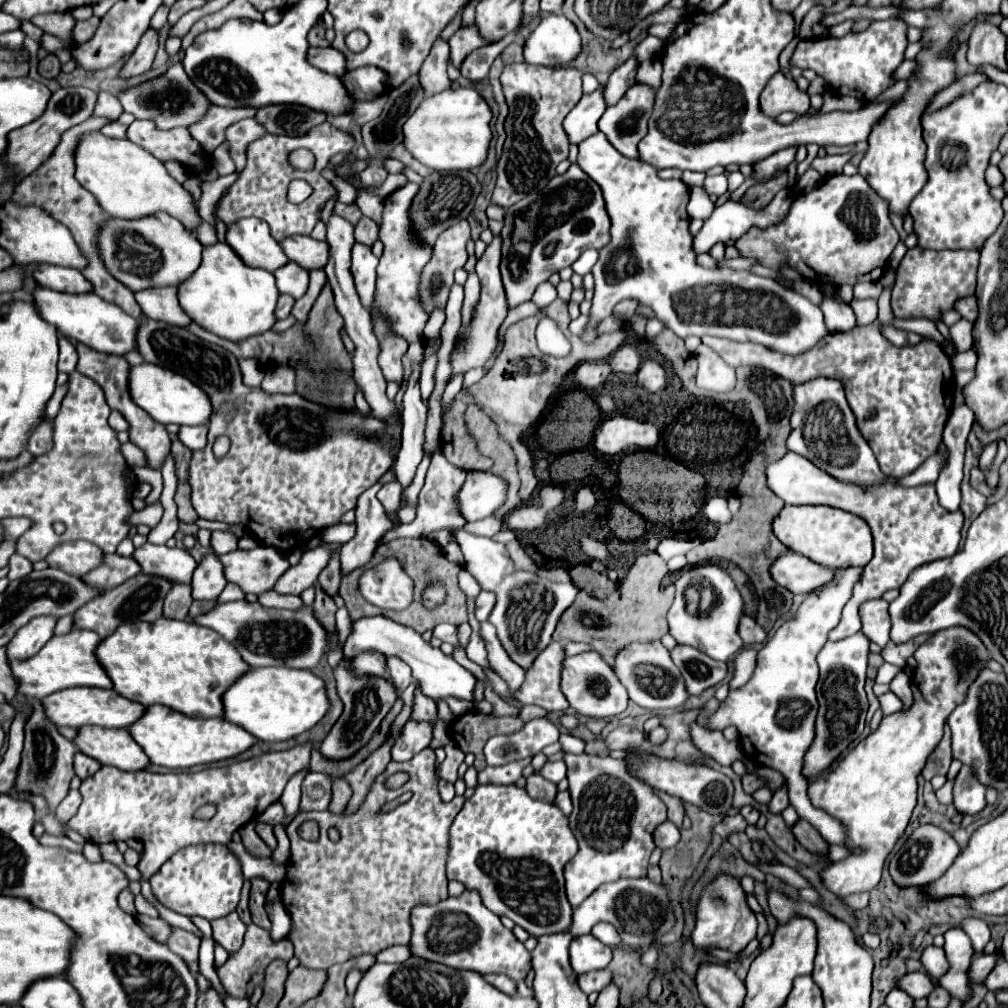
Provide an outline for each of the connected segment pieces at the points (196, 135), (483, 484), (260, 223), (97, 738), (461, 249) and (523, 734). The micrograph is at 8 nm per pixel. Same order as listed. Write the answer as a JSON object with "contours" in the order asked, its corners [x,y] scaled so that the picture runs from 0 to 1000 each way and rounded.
{"contours":[[[[208,105],[196,121],[187,125],[187,131],[190,133],[192,139],[196,139],[202,147],[202,151],[208,155],[216,143],[222,141],[222,129],[246,115],[252,115],[254,109],[246,107],[218,107],[218,105]]],[[[464,468],[454,490],[456,508],[464,518],[482,514],[500,502],[504,478],[488,468]]],[[[240,216],[230,222],[224,230],[224,240],[246,264],[272,270],[286,262],[280,244],[270,236],[266,222],[258,216]]],[[[83,720],[77,724],[73,736],[79,746],[95,752],[99,758],[109,758],[123,766],[137,766],[149,760],[143,744],[135,740],[135,734],[131,734],[123,722]]],[[[464,218],[454,220],[440,228],[431,242],[431,256],[421,264],[417,276],[417,296],[423,310],[429,310],[433,304],[440,304],[444,298],[446,284],[450,282],[450,270],[460,266],[464,252],[462,240],[466,238]]],[[[530,712],[520,718],[512,728],[488,730],[480,742],[484,760],[498,760],[510,754],[528,752],[544,738],[554,736],[556,724],[544,712]]]]}

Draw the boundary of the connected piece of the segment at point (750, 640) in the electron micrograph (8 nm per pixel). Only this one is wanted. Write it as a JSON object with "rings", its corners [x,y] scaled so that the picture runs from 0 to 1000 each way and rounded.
{"rings":[[[736,611],[736,615],[734,615],[734,631],[736,631],[736,635],[738,635],[738,639],[742,643],[746,643],[746,641],[750,641],[750,639],[754,639],[754,637],[758,637],[762,633],[760,625],[744,611]]]}

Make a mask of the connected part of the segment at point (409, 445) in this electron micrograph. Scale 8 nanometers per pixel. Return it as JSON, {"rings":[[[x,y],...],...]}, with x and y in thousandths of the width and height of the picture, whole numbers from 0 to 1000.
{"rings":[[[411,361],[407,375],[405,375],[405,385],[401,389],[401,399],[399,399],[399,444],[391,462],[391,468],[395,472],[395,478],[399,482],[405,482],[411,474],[411,468],[419,456],[419,440],[421,440],[421,423],[423,423],[423,401],[417,395],[417,367],[419,361]]]}

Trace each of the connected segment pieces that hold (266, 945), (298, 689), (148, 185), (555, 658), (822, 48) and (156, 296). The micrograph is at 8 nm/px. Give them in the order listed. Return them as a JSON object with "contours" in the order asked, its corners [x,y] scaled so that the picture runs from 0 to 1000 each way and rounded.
{"contours":[[[[248,917],[244,927],[242,927],[242,937],[240,940],[230,946],[222,958],[218,958],[216,962],[216,968],[218,968],[218,974],[220,978],[224,980],[224,984],[230,988],[230,990],[248,990],[252,986],[252,980],[258,978],[262,974],[262,964],[264,964],[264,958],[272,952],[272,950],[278,950],[282,954],[286,954],[290,950],[290,937],[286,933],[270,933],[268,925],[254,919],[254,917]]],[[[250,663],[222,687],[222,712],[242,720],[242,724],[264,736],[282,736],[306,726],[325,704],[323,677],[308,665]]],[[[99,131],[85,133],[75,147],[75,179],[93,192],[101,208],[111,216],[143,216],[157,210],[167,210],[177,216],[188,230],[194,232],[200,216],[196,204],[188,190],[181,187],[163,167],[163,163],[153,157],[143,147],[129,139],[107,137]]],[[[548,637],[540,643],[528,661],[522,665],[520,681],[512,685],[512,694],[518,698],[538,700],[542,706],[560,706],[563,694],[556,687],[556,665],[558,665],[560,645],[556,637]]],[[[895,20],[865,22],[857,32],[841,32],[835,38],[802,38],[790,44],[784,56],[784,65],[796,69],[808,69],[815,75],[827,91],[835,95],[847,95],[853,101],[869,99],[877,89],[887,85],[887,69],[897,60],[897,50],[901,46],[899,38],[901,26]]],[[[175,284],[141,288],[135,292],[135,300],[139,302],[141,310],[151,317],[159,317],[171,323],[187,323],[187,319],[190,319],[187,312],[183,312],[183,308],[179,306]]]]}

